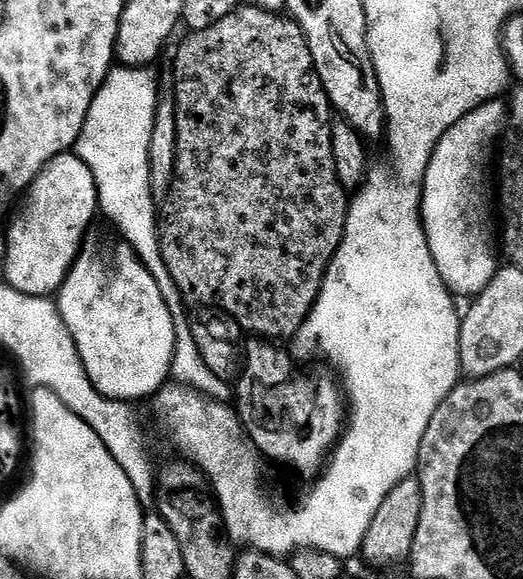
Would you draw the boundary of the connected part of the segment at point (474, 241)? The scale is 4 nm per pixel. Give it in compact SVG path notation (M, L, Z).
M490 102L480 105L444 134L436 146L422 184L422 222L423 230L427 234L427 243L431 246L431 253L443 283L456 293L483 292L497 271L495 248L491 245L491 232L487 229L487 223L491 220L491 208L493 212L492 201L491 204L487 201L487 151L491 148L491 139L494 138L499 123L501 128L505 120L504 105L502 108L499 104L501 103Z

